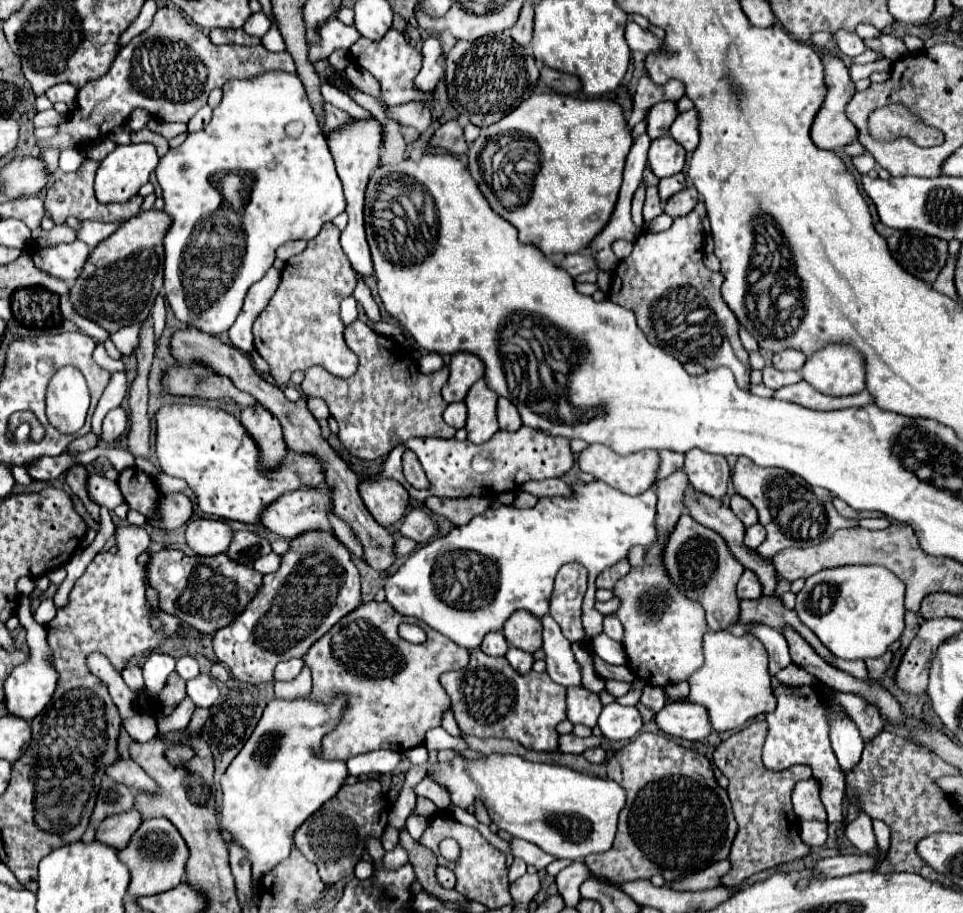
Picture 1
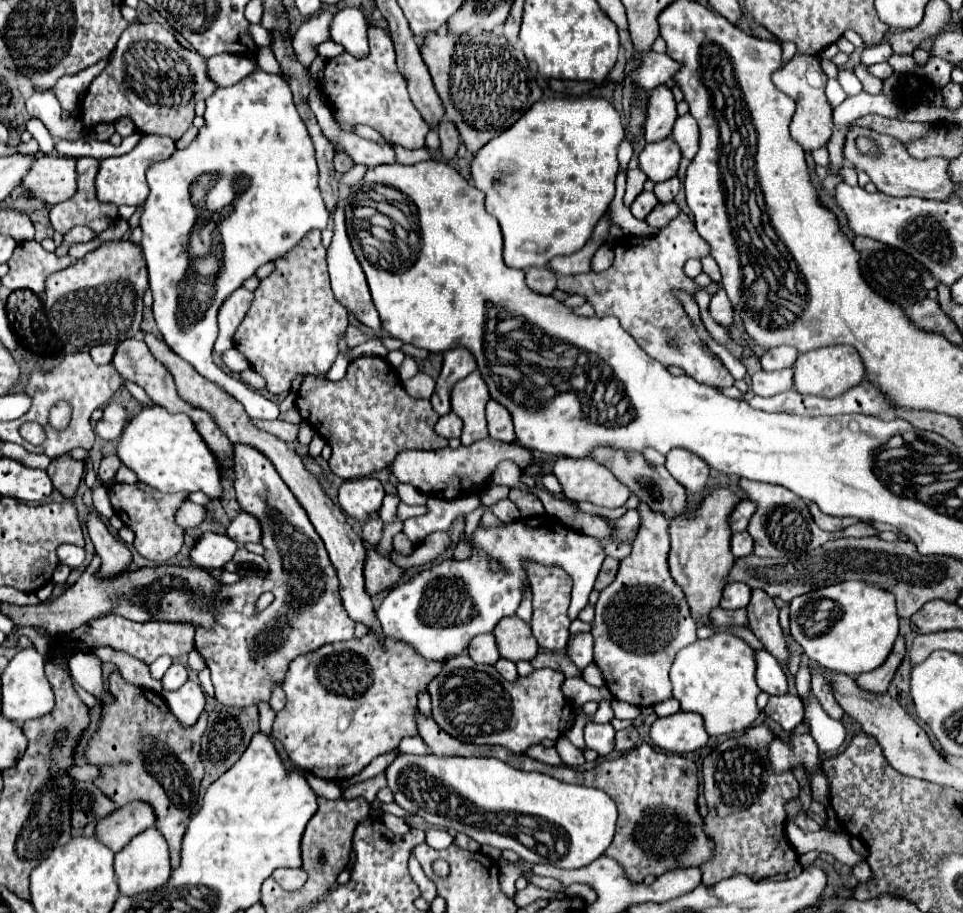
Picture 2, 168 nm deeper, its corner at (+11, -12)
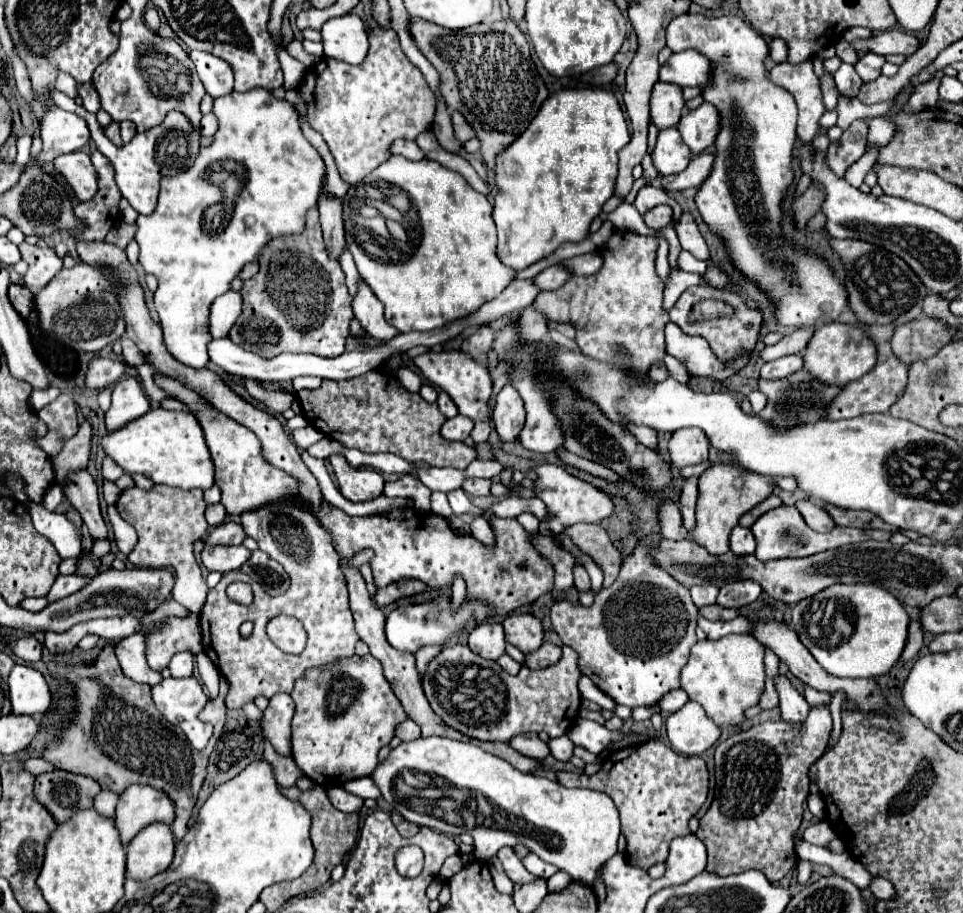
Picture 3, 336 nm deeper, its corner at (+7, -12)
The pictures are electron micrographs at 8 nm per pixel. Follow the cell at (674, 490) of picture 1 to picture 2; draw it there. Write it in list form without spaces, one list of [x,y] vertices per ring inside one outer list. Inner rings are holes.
[[[640,503],[642,525],[634,539],[632,553],[620,561],[616,579],[600,591],[596,603],[596,617],[592,621],[594,637],[594,663],[600,667],[604,685],[614,695],[614,699],[626,701],[636,707],[652,707],[664,699],[672,697],[672,683],[668,671],[674,663],[676,653],[696,641],[696,621],[690,615],[684,591],[676,585],[668,571],[668,519],[660,513],[654,513],[646,503]]]

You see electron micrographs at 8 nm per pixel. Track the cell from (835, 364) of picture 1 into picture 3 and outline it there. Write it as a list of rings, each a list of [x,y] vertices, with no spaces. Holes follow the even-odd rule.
[[[826,323],[818,327],[802,353],[804,369],[814,375],[814,379],[822,379],[826,385],[844,387],[862,375],[866,375],[876,365],[876,347],[868,339],[868,335],[850,323]]]

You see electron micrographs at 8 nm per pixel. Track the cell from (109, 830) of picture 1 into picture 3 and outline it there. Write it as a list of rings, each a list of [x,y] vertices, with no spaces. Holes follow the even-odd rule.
[[[130,785],[118,799],[114,821],[126,847],[150,823],[170,825],[174,821],[174,805],[162,791],[148,785]]]

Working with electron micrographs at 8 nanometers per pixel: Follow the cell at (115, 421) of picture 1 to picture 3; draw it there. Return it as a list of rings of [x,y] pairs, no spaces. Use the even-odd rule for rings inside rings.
[[[122,379],[114,385],[112,405],[106,411],[106,429],[116,431],[126,423],[142,417],[150,409],[150,401],[140,389],[138,379]]]

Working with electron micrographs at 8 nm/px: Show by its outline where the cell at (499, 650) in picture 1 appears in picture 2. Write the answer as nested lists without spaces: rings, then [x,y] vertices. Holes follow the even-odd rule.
[[[492,633],[476,635],[468,645],[468,653],[476,663],[488,663],[488,665],[494,665],[500,657],[496,639],[494,639]]]

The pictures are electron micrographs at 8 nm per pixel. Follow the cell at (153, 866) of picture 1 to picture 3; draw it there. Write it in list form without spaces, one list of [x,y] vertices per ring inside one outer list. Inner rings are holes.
[[[168,825],[144,827],[126,847],[126,877],[146,881],[166,871],[174,857],[174,837]]]

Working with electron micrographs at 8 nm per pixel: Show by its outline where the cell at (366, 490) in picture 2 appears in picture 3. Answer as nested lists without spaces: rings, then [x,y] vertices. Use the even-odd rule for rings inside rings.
[[[330,455],[328,461],[332,463],[332,469],[336,473],[340,493],[346,499],[350,499],[354,503],[362,503],[362,501],[372,501],[372,499],[382,495],[384,479],[378,471],[374,471],[374,469],[352,469],[346,463],[344,455]]]

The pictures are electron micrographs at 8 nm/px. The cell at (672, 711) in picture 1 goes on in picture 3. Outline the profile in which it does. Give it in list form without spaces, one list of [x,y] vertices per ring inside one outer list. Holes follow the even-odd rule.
[[[688,701],[682,709],[672,713],[664,727],[672,749],[682,755],[700,755],[720,737],[720,727],[708,719],[706,711],[694,701]]]

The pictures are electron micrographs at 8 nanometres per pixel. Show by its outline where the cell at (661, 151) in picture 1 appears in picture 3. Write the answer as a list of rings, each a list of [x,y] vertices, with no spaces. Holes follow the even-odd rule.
[[[676,127],[662,129],[658,133],[658,143],[650,153],[652,163],[660,175],[674,175],[680,173],[690,163],[690,149],[682,141]]]

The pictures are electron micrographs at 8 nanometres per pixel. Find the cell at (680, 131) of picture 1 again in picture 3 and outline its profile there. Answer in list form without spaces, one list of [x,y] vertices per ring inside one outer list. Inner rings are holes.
[[[702,103],[698,109],[682,115],[678,131],[684,143],[690,147],[690,151],[694,155],[700,155],[714,143],[718,133],[718,123],[720,123],[718,111],[710,103]]]

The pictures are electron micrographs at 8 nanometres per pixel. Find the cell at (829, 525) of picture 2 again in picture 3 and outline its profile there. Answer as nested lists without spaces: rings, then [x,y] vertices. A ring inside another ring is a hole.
[[[812,499],[796,501],[796,507],[802,513],[808,527],[812,527],[814,531],[832,531],[836,527],[836,523],[834,523],[834,519],[830,519],[828,511],[822,505],[814,503]]]

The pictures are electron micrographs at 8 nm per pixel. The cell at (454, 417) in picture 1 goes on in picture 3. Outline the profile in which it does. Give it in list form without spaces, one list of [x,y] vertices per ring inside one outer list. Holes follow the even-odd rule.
[[[456,415],[452,419],[446,419],[446,423],[442,425],[442,437],[450,439],[450,441],[464,441],[470,435],[472,427],[474,427],[472,419],[468,419],[464,415]]]

